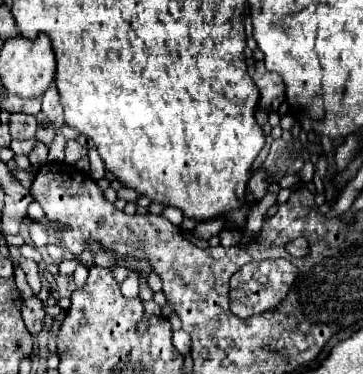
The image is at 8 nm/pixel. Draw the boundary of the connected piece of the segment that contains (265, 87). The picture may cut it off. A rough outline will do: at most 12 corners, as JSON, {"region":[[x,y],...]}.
{"region":[[259,66],[253,82],[261,92],[259,106],[277,110],[285,102],[281,78]]}

